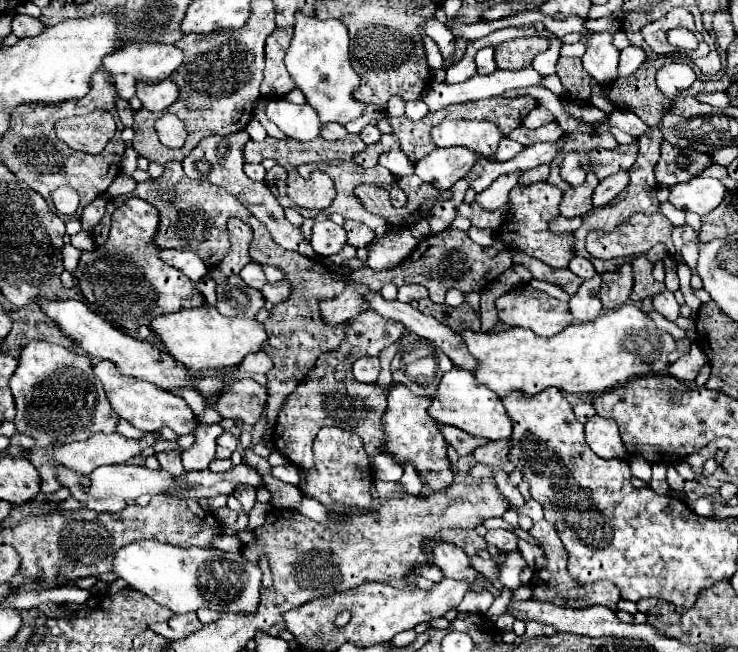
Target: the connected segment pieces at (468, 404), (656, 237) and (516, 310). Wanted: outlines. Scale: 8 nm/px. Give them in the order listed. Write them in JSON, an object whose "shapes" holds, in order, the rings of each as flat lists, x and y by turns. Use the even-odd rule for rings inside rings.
{"shapes":[[[453,367,449,373,443,375,437,397,431,401,431,407,427,411,439,425,451,425,475,437,499,441,511,435,511,419,507,417,501,399,489,387,477,385,471,371,459,367]],[[635,213,631,215,631,219,627,219,627,223,621,223,611,233,589,231,589,235,587,235,587,251,595,259,613,259,613,257,627,257,627,255,635,255,635,253,647,253,651,247,655,247,659,243,663,243,667,247,667,253,671,259,675,259,675,261,681,259,677,255,677,249,673,247,673,241,671,241,669,219,663,213,651,215]],[[531,285,517,287,517,289,509,291,507,295,503,295,503,297,497,301,497,313,499,313,501,323,505,323,505,325,509,325,509,327,531,329,533,333,537,333,537,335,541,335,541,337,553,337,555,333,563,331,565,327,569,327,569,325,573,323,573,315,569,313,567,303,563,303,563,301,555,299,555,297,549,297,547,293,537,291,537,289,533,289]]]}

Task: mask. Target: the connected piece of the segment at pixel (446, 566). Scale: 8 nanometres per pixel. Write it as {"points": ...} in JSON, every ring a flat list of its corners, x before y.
{"points":[[431,541,431,557,433,565,441,567,443,575,455,581,465,581,469,587,473,587,477,581,485,580,485,577,471,567,469,557,451,543,437,543]]}

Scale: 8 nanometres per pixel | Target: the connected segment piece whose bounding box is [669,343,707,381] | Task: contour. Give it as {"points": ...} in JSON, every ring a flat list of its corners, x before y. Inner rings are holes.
{"points":[[693,343,685,355,681,355,675,363,669,365,669,373,681,381,693,381,705,363,707,363,707,355,703,355,699,345]]}

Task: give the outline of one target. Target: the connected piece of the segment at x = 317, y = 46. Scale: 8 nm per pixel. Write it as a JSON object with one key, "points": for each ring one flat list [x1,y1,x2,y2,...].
{"points":[[303,13,295,15,295,35,285,55,285,67,295,81,297,89,305,95,307,105,315,109,321,123,341,123,345,125,351,119,357,119,365,103,357,101,353,93,359,87,359,75,349,63,349,35,347,27,337,19,313,19]]}

